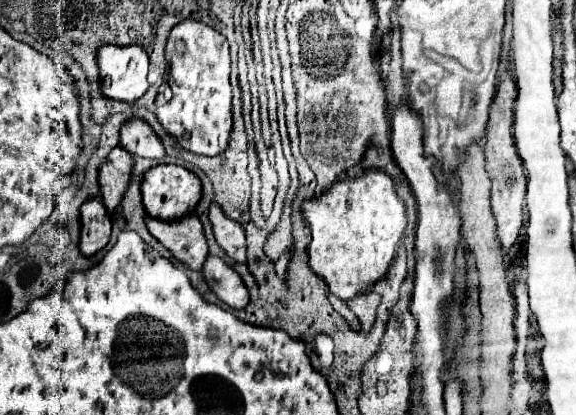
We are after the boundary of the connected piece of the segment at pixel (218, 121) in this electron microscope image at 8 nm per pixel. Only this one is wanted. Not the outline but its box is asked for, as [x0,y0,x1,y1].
[155,19,231,155]

